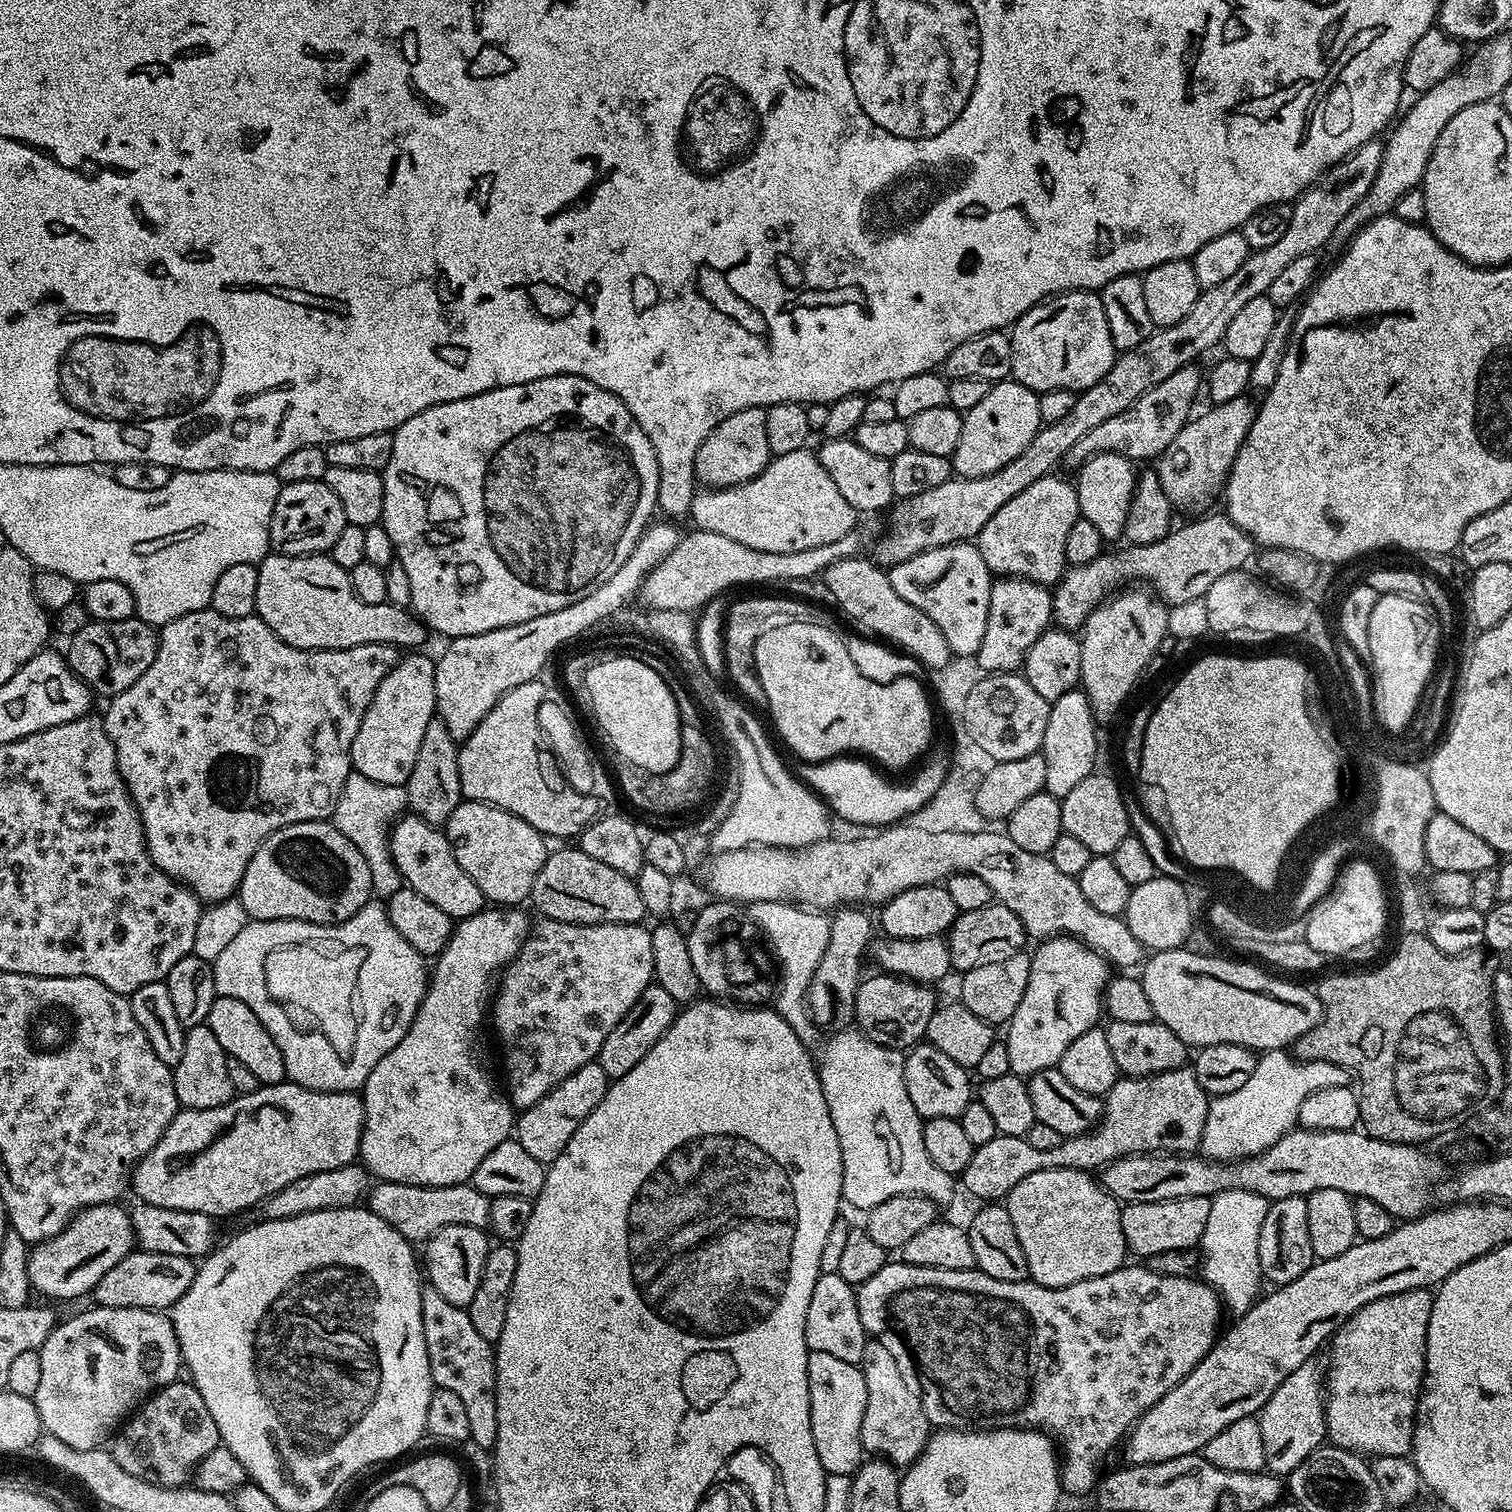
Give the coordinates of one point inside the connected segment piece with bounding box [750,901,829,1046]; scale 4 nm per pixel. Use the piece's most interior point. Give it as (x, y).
(797, 934)

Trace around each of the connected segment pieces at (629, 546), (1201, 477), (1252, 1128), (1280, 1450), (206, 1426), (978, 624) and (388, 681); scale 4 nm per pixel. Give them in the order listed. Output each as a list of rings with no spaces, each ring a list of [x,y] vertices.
[[[547,376],[518,386],[495,388],[470,398],[458,398],[454,402],[442,402],[402,422],[402,426],[392,432],[392,437],[394,450],[382,473],[382,523],[386,534],[390,534],[390,542],[396,547],[396,560],[410,577],[411,611],[433,633],[441,632],[447,638],[486,634],[518,622],[530,622],[530,618],[562,610],[586,598],[598,590],[602,582],[609,580],[626,558],[630,558],[630,550],[634,550],[640,535],[653,519],[652,511],[655,513],[658,508],[656,495],[660,471],[650,438],[617,396],[581,376]]]
[[[1247,395],[1239,396],[1225,404],[1209,407],[1209,412],[1202,413],[1200,417],[1197,415],[1189,419],[1184,428],[1178,430],[1174,442],[1170,442],[1170,446],[1160,453],[1154,471],[1169,504],[1177,509],[1204,504],[1211,498],[1212,491],[1216,487],[1217,491],[1225,483],[1256,417],[1257,405],[1251,404],[1248,399]]]
[[[1285,1049],[1265,1051],[1241,1089],[1211,1099],[1211,1104],[1220,1104],[1220,1132],[1281,1132],[1285,1135],[1297,1125],[1302,1102],[1320,1087],[1318,1068],[1317,1061],[1300,1061]]]
[[[1315,1354],[1304,1362],[1271,1394],[1264,1407],[1258,1413],[1262,1430],[1262,1450],[1264,1468],[1274,1476],[1287,1477],[1289,1472],[1305,1458],[1321,1447],[1326,1440],[1324,1426],[1324,1398],[1326,1395],[1326,1377],[1328,1358],[1324,1354]]]
[[[170,1383],[152,1393],[115,1433],[116,1445],[110,1448],[113,1458],[127,1473],[166,1488],[187,1485],[202,1458],[221,1447],[218,1426],[214,1426],[202,1394],[192,1383],[180,1383]]]
[[[972,542],[947,544],[919,552],[888,572],[888,581],[890,586],[894,586],[895,592],[906,598],[910,606],[922,610],[922,614],[926,614],[926,618],[930,618],[930,622],[942,630],[942,638],[946,638],[954,654],[967,657],[975,657],[982,645],[993,579],[986,562],[982,562],[979,547]]]
[[[420,654],[401,655],[390,670],[390,674],[382,678],[362,718],[362,726],[358,726],[358,734],[354,734],[353,769],[376,783],[407,785],[410,770],[414,770],[414,758],[418,758],[418,746],[422,746],[422,734],[426,734],[426,726],[430,726],[430,722],[436,716],[436,695],[434,694],[436,660],[433,657],[416,655]]]

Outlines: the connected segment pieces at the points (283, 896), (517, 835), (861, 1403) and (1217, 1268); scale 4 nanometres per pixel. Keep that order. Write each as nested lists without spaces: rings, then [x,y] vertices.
[[[328,820],[288,824],[258,846],[246,866],[238,899],[249,920],[305,920],[341,924],[373,899],[367,860]]]
[[[464,800],[450,814],[446,822],[446,835],[450,846],[454,850],[454,858],[466,874],[482,890],[485,901],[496,906],[520,906],[531,897],[534,878],[538,878],[538,870],[542,870],[542,862],[547,858],[550,851],[546,846],[545,837],[540,835],[534,826],[522,822],[514,814],[510,814],[501,808],[495,808],[492,804],[480,804],[476,800]]]
[[[809,1352],[808,1389],[810,1390],[810,1430],[814,1434],[814,1450],[818,1450],[818,1462],[822,1462],[828,1475],[846,1475],[851,1477],[862,1463],[865,1455],[860,1441],[862,1434],[862,1414],[866,1410],[866,1378],[863,1367],[842,1362],[842,1358],[834,1358],[831,1354]]]
[[[1210,1208],[1206,1229],[1200,1243],[1200,1274],[1205,1283],[1216,1289],[1225,1307],[1239,1318],[1251,1309],[1259,1297],[1263,1283],[1261,1263],[1258,1262],[1258,1235],[1268,1208]]]

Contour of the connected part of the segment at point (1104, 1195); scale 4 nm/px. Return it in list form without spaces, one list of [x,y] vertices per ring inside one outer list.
[[[1047,1168],[1022,1178],[1022,1182],[1008,1192],[1006,1207],[1010,1222],[1014,1222],[1018,1242],[1022,1242],[1022,1254],[1026,1254],[1031,1283],[1065,1288],[1074,1282],[1098,1278],[1125,1267],[1124,1256],[1129,1255],[1129,1250],[1122,1234],[1121,1201],[1115,1200],[1103,1183],[1096,1181],[1095,1184],[1088,1176],[1091,1175],[1079,1168]]]

